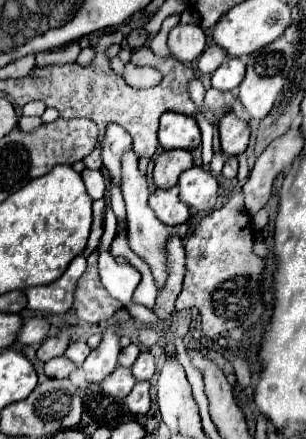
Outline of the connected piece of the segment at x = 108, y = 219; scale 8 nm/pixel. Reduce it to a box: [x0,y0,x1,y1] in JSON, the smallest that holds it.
[103,205,117,243]

